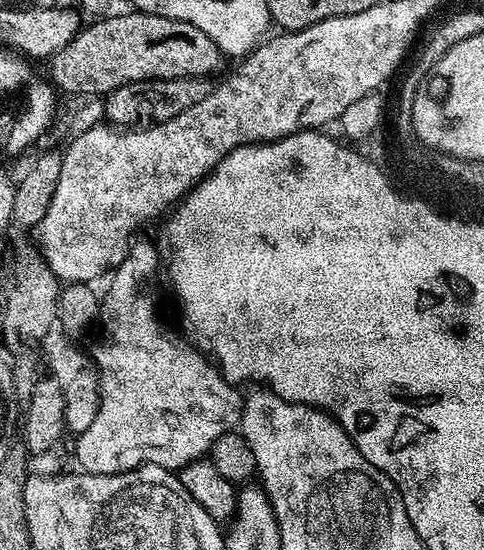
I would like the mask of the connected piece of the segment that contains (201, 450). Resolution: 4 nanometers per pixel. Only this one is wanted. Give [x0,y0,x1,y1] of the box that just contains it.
[76,241,243,474]

